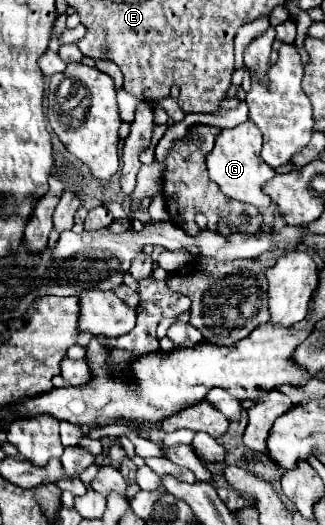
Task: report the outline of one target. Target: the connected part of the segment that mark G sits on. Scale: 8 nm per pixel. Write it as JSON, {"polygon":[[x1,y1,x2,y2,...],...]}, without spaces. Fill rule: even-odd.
{"polygon":[[246,120,244,124,240,124,236,128,220,130,214,148,206,156,206,166,210,172,210,180,214,180,228,198,248,202,256,208,266,208,266,206,270,206,270,200,262,192,262,186,270,178,274,178,276,172,272,168,268,168,268,164,264,164,264,160,260,160,260,148,262,148,260,130,256,128,256,124]]}

